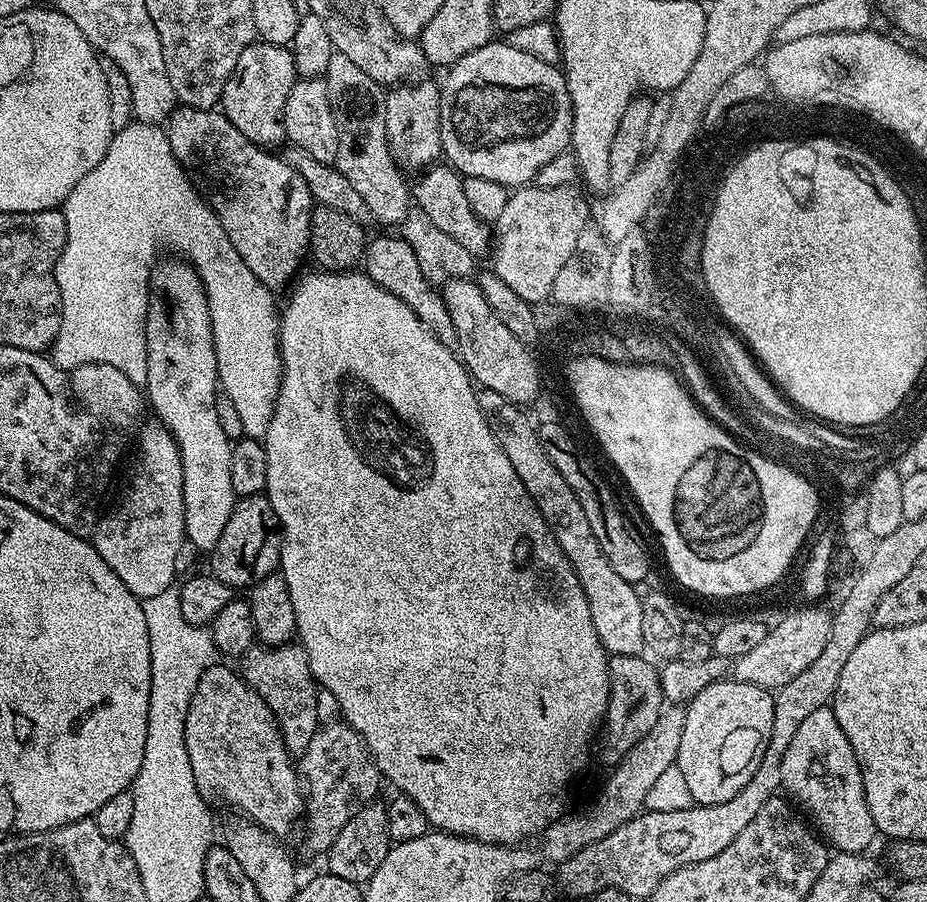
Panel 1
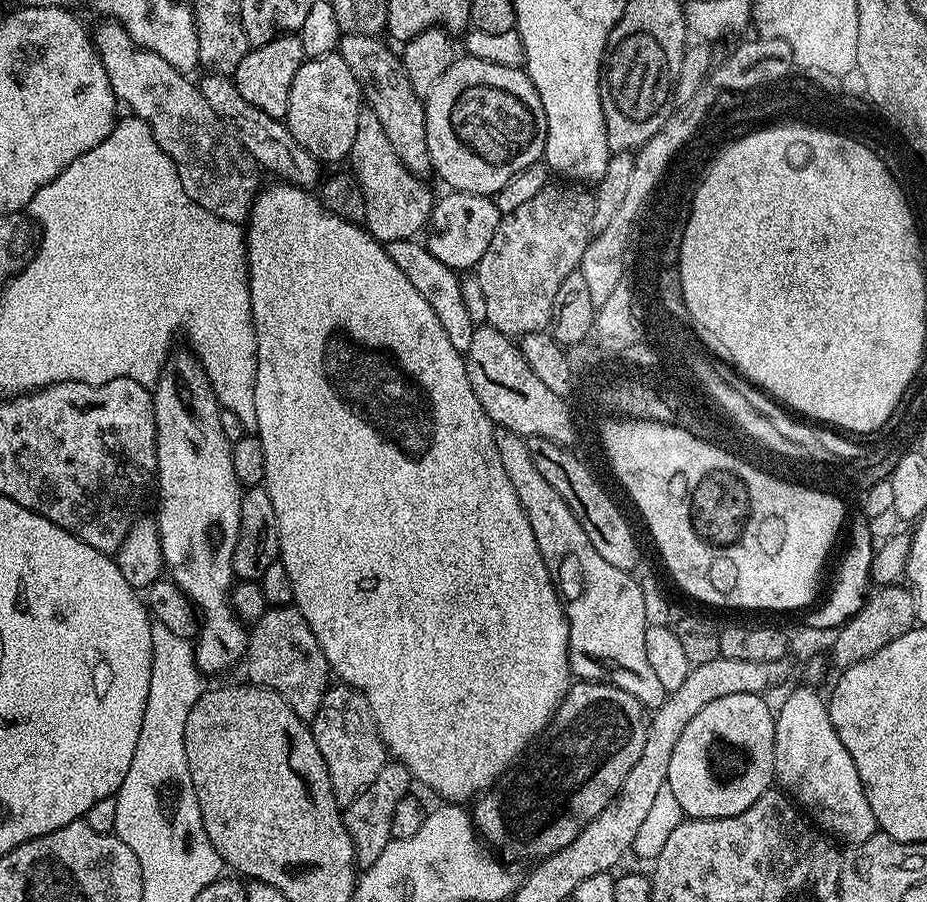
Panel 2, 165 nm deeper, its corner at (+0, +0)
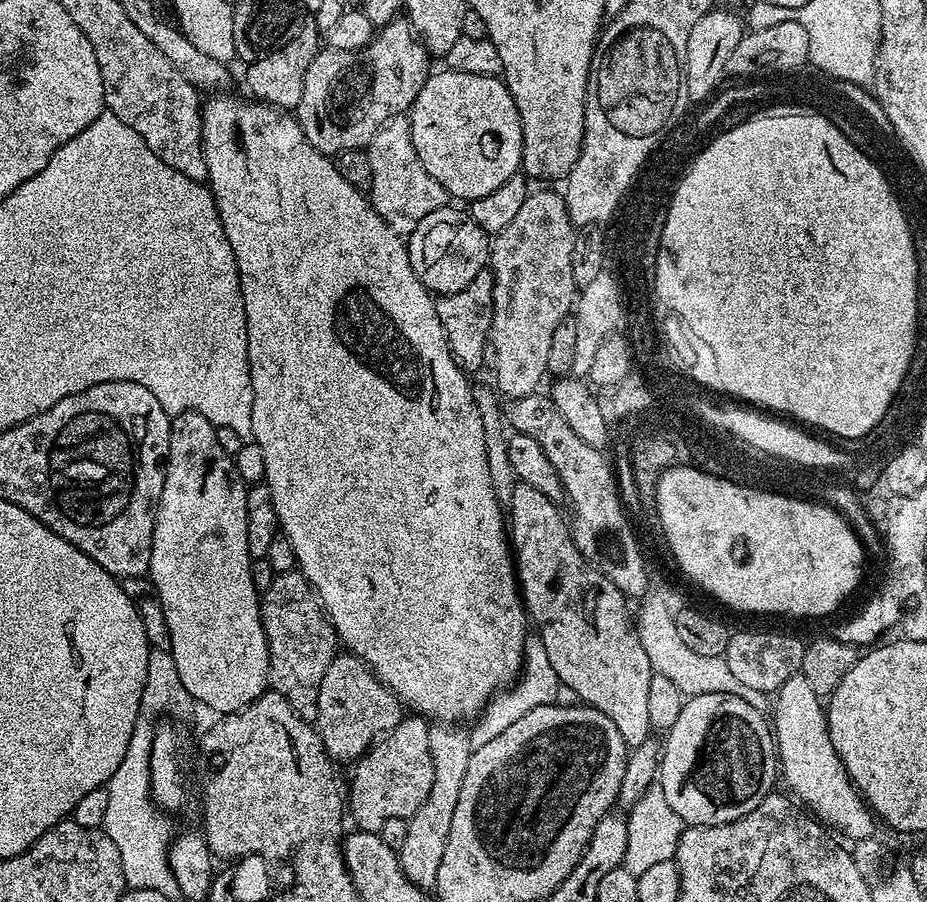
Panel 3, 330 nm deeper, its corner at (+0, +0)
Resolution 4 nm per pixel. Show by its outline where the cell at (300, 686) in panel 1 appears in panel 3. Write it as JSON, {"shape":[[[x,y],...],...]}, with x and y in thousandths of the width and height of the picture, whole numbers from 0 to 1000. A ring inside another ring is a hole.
{"shape":[[[323,632],[300,634],[291,654],[280,663],[280,684],[289,713],[289,756],[292,766],[304,769],[321,793],[340,799],[343,792],[343,765],[352,747],[352,738],[365,726],[365,711],[358,691],[345,672],[335,647]]]}

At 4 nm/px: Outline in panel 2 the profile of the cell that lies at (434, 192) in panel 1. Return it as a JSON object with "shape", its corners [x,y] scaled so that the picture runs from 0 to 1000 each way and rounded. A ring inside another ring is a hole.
{"shape":[[[371,38],[366,44],[365,60],[373,73],[378,73],[378,82],[382,82],[386,91],[392,114],[408,126],[408,135],[412,135],[412,144],[427,174],[435,180],[438,188],[457,197],[466,191],[464,166],[460,162],[457,111],[454,103],[447,100],[436,76],[435,65],[428,59],[427,62],[423,59],[422,51],[417,43],[410,40]]]}

